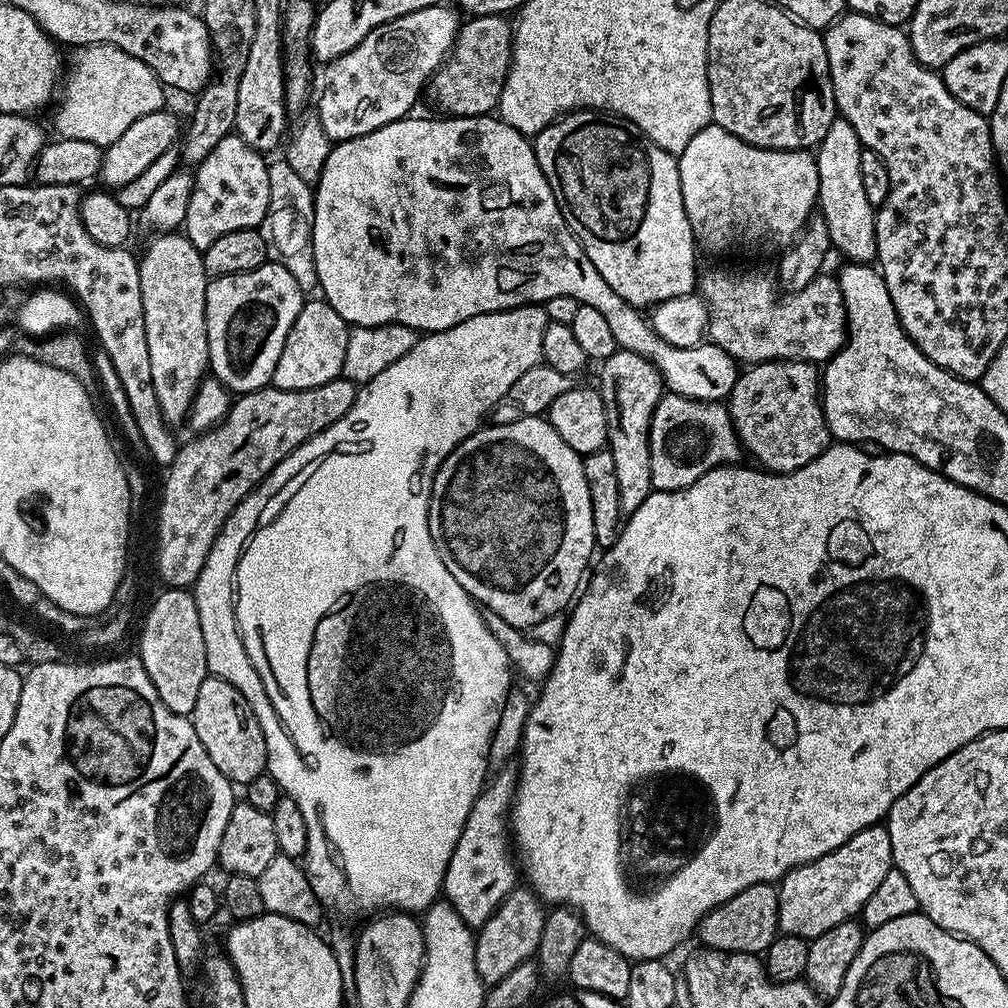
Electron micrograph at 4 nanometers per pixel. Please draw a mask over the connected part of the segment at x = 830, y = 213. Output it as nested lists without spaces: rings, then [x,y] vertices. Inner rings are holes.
[[[837,118],[826,138],[815,149],[818,166],[818,212],[822,217],[832,248],[840,251],[845,261],[867,264],[876,260],[876,214],[862,187],[860,149],[862,145],[854,126]]]

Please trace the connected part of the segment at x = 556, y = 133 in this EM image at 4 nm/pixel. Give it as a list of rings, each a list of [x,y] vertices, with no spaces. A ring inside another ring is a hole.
[[[599,110],[569,112],[567,116],[560,117],[552,124],[547,124],[534,138],[534,147],[538,166],[542,166],[542,174],[546,174],[546,182],[550,182],[550,190],[554,190],[554,198],[562,210],[562,218],[566,222],[566,226],[576,235],[586,258],[590,258],[590,262],[594,262],[594,270],[598,270],[598,274],[602,274],[602,278],[606,278],[606,286],[610,286],[610,290],[614,290],[614,294],[618,294],[618,298],[622,298],[637,310],[648,310],[670,298],[693,295],[698,284],[698,271],[696,272],[698,245],[692,233],[690,218],[686,218],[686,210],[682,202],[682,186],[680,185],[680,165],[673,153],[659,148],[649,136],[640,131],[638,126],[634,126],[628,120],[624,120],[620,116],[605,114]]]

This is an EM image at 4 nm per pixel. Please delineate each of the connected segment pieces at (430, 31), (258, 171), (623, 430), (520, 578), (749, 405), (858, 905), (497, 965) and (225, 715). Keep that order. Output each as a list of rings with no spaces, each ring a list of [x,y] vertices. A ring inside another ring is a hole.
[[[437,2],[426,10],[394,18],[370,30],[354,50],[346,50],[346,54],[323,65],[324,89],[314,112],[332,142],[370,134],[411,113],[408,111],[422,96],[428,81],[448,59],[460,31],[461,17],[452,8],[443,8],[443,3]]]
[[[229,134],[222,138],[201,164],[194,168],[190,206],[186,206],[186,218],[182,228],[188,240],[198,249],[209,248],[222,234],[230,234],[230,230],[246,230],[259,228],[266,218],[266,210],[270,202],[270,178],[268,164],[261,153],[252,149],[240,135]]]
[[[617,350],[600,365],[598,391],[606,410],[608,427],[607,451],[614,454],[614,475],[618,482],[620,511],[630,514],[646,502],[654,490],[650,474],[650,442],[648,427],[660,397],[665,395],[664,380],[660,371],[636,352]]]
[[[544,416],[518,418],[518,422],[505,424],[489,423],[487,426],[480,427],[477,432],[470,434],[470,438],[466,438],[459,444],[445,458],[436,472],[428,507],[428,525],[430,534],[434,538],[434,546],[442,562],[446,562],[446,570],[450,570],[454,578],[458,578],[458,582],[469,596],[476,601],[477,605],[494,610],[494,614],[498,614],[502,622],[510,622],[510,626],[521,630],[529,630],[544,619],[561,615],[577,599],[582,588],[582,581],[593,563],[592,552],[597,551],[594,538],[594,514],[590,510],[590,486],[586,486],[583,459],[580,453],[570,450],[570,446],[562,442],[558,430],[554,430],[552,423]]]
[[[768,360],[765,364],[745,367],[737,375],[732,392],[726,398],[726,407],[741,449],[747,455],[749,452],[763,471],[777,474],[793,472],[814,462],[814,458],[830,447],[822,403],[822,376],[815,363],[807,360]]]
[[[883,823],[872,824],[854,834],[842,846],[834,848],[830,854],[817,856],[808,864],[801,864],[784,873],[784,879],[779,881],[778,891],[778,922],[779,931],[786,936],[802,936],[815,938],[823,932],[829,932],[834,926],[851,921],[852,916],[863,909],[864,904],[878,890],[878,882],[886,878],[888,872],[893,871],[892,851],[890,850],[890,834]]]
[[[523,886],[509,892],[500,907],[479,929],[475,937],[476,970],[479,979],[491,986],[502,978],[506,978],[514,969],[525,963],[528,956],[540,946],[540,936],[544,932],[546,908],[535,891],[527,892]]]
[[[209,674],[202,686],[198,686],[198,698],[190,719],[198,734],[198,742],[202,742],[202,746],[206,746],[206,754],[210,754],[210,762],[214,762],[214,766],[218,766],[233,785],[247,786],[252,780],[265,775],[268,755],[260,723],[246,698],[230,686],[230,682]]]

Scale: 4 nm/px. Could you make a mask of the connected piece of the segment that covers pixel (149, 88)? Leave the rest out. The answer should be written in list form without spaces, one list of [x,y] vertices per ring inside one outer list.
[[[86,44],[75,49],[72,65],[67,65],[59,93],[60,105],[56,108],[56,128],[66,140],[94,142],[100,149],[118,142],[122,133],[138,118],[161,111],[165,107],[166,89],[146,66],[126,50],[109,44]]]

